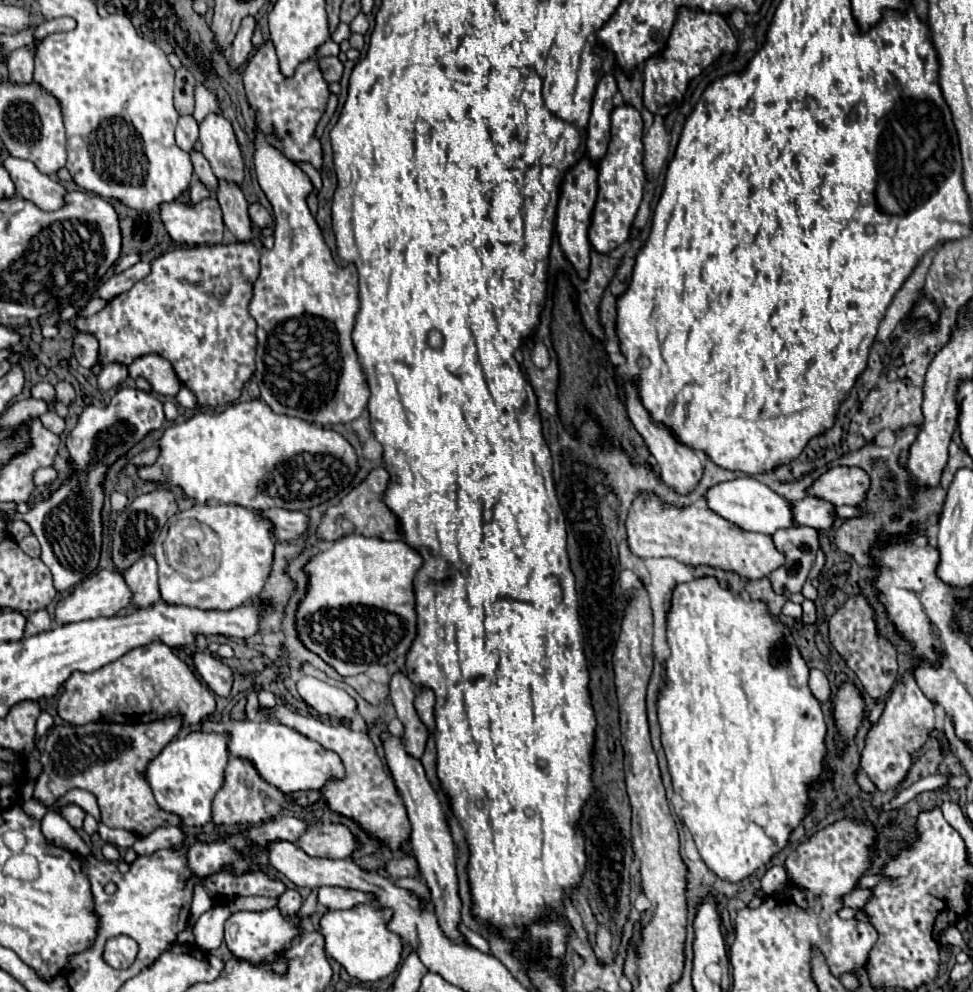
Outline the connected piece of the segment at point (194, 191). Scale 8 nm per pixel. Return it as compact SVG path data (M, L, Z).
M196 180L196 182L192 182L190 184L190 188L188 188L188 192L190 192L190 198L192 198L192 202L198 202L198 200L202 200L202 198L206 198L206 196L210 196L210 190L200 182L200 180Z

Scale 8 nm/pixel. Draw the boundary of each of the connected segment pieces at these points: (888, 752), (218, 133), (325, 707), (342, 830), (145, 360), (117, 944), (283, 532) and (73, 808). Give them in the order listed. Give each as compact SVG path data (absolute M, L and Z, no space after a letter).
M910 670L906 678L890 692L886 708L878 718L878 722L870 726L864 740L864 748L860 752L860 768L882 792L900 786L910 772L912 752L924 746L932 728L934 728L934 704L930 704L930 700L922 696L922 690L916 686L916 680Z
M208 114L198 126L202 154L208 158L216 178L234 180L240 184L244 178L244 164L232 124L220 114Z
M302 676L298 680L300 696L322 716L332 716L338 720L352 720L358 712L358 704L342 688L330 686L312 676Z
M316 824L298 840L298 846L310 856L326 858L350 858L362 848L360 840L344 824Z
M146 354L136 358L130 366L128 366L130 378L146 378L152 386L152 392L168 396L172 392L178 390L178 376L172 368L172 364L162 358L160 354Z
M116 936L114 940L110 940L110 944L106 944L106 962L112 968L128 968L134 962L134 956L138 952L138 944L134 944L134 940L130 940L128 936Z
M272 508L272 510L266 510L264 516L274 522L274 536L278 540L296 540L302 534L306 534L310 526L310 518L304 512Z
M66 804L58 808L58 814L72 826L72 828L82 828L82 820L84 820L84 810L76 804Z

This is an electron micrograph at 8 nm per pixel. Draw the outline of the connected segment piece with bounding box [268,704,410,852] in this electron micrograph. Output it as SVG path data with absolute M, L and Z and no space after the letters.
M284 704L270 710L268 716L276 718L282 724L298 730L300 734L320 742L324 748L338 752L344 766L346 766L346 778L342 782L330 782L322 792L316 792L316 790L296 792L294 798L296 798L298 806L312 804L314 800L318 800L324 794L332 810L356 820L368 834L386 842L392 852L396 852L408 840L410 822L408 822L408 816L406 816L406 808L404 808L404 804L402 804L402 800L400 800L400 796L394 788L394 782L384 774L380 758L376 756L376 752L372 752L374 744L372 744L372 740L368 738L366 732L354 732L344 724L340 724L340 726L322 724L320 720L316 720L312 716L302 716L302 714L296 714L296 712L288 710Z

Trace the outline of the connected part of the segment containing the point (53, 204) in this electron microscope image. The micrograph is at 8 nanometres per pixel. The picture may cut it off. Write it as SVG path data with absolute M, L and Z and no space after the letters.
M6 156L2 166L8 170L16 186L16 194L38 204L38 208L54 210L62 206L62 196L66 194L66 188L60 182L54 182L46 174L38 172L38 168L30 160Z

